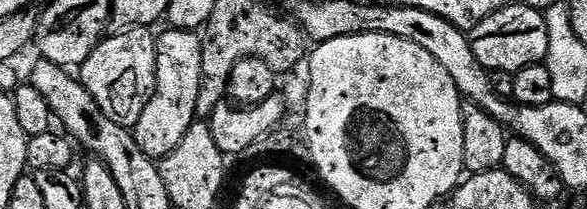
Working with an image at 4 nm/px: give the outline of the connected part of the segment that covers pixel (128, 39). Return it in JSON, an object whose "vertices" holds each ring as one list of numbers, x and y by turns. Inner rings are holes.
{"vertices":[[148,28,127,29,106,36,79,66,79,80,99,103,103,115,115,123,132,127,139,123,143,107,153,94,157,78,157,37]]}

